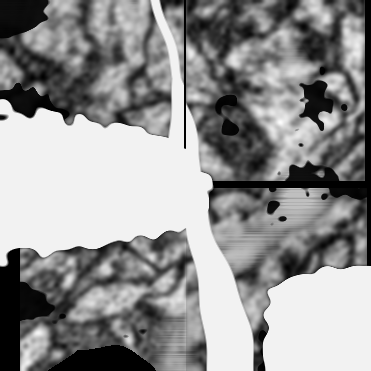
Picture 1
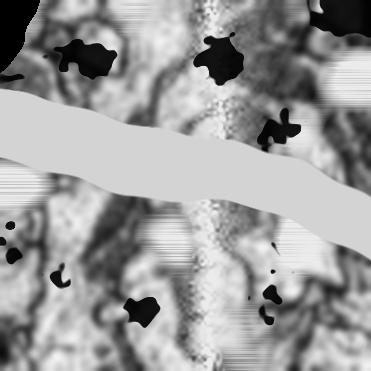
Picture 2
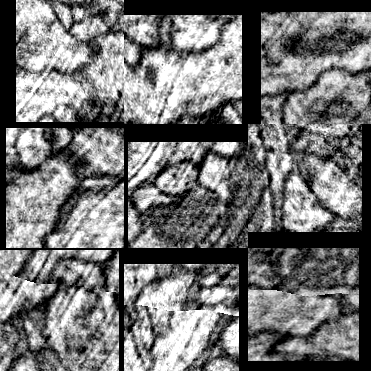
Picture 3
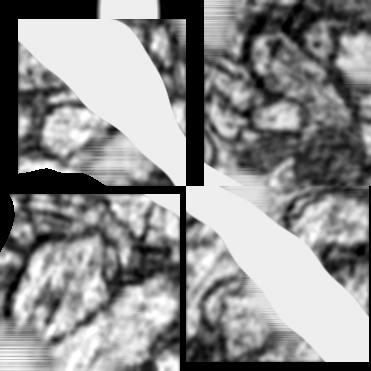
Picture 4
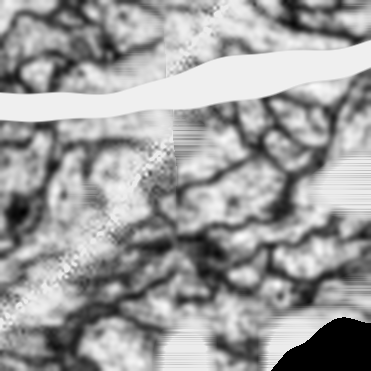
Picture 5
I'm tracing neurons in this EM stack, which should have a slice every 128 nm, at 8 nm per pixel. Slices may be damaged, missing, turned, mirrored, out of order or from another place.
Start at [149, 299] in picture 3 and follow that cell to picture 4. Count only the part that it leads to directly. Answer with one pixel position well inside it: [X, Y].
[125, 337]

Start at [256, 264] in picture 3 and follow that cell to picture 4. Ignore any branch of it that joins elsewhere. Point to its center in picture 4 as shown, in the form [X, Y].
[162, 44]

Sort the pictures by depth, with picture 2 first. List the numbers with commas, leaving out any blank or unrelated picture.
2, 3, 4, 1, 5

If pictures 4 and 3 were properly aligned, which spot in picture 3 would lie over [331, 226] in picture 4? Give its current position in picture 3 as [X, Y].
[95, 152]

